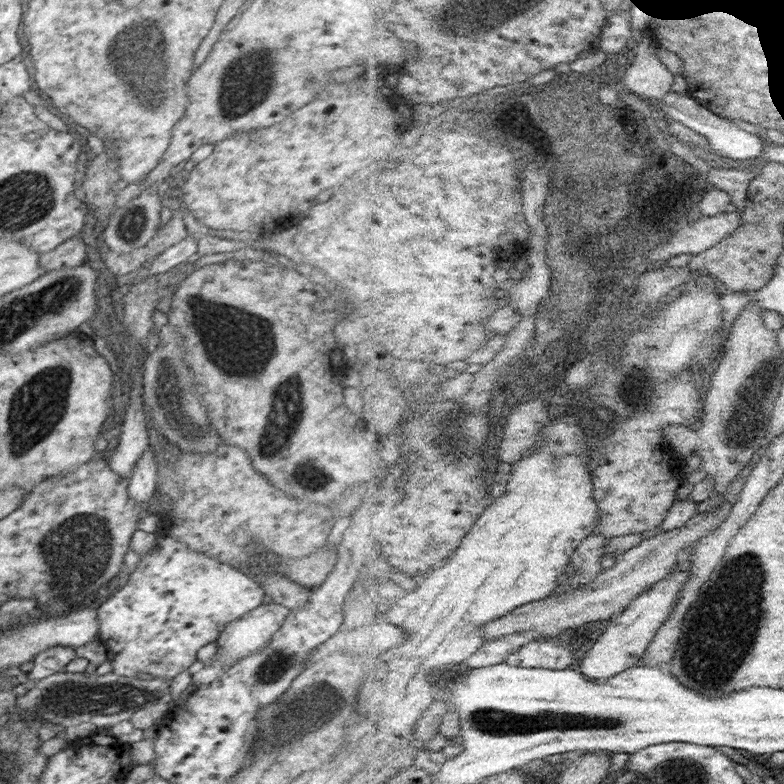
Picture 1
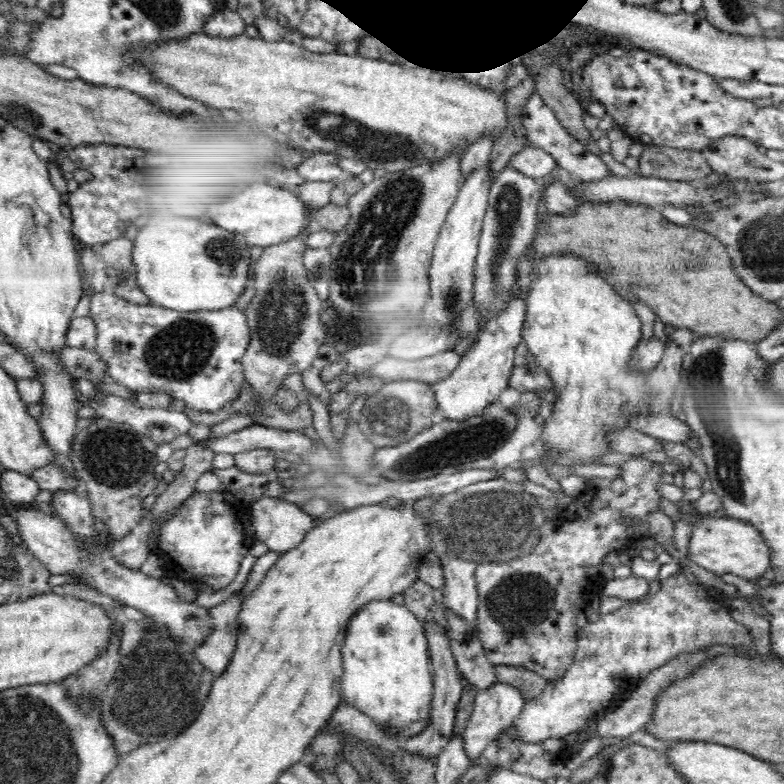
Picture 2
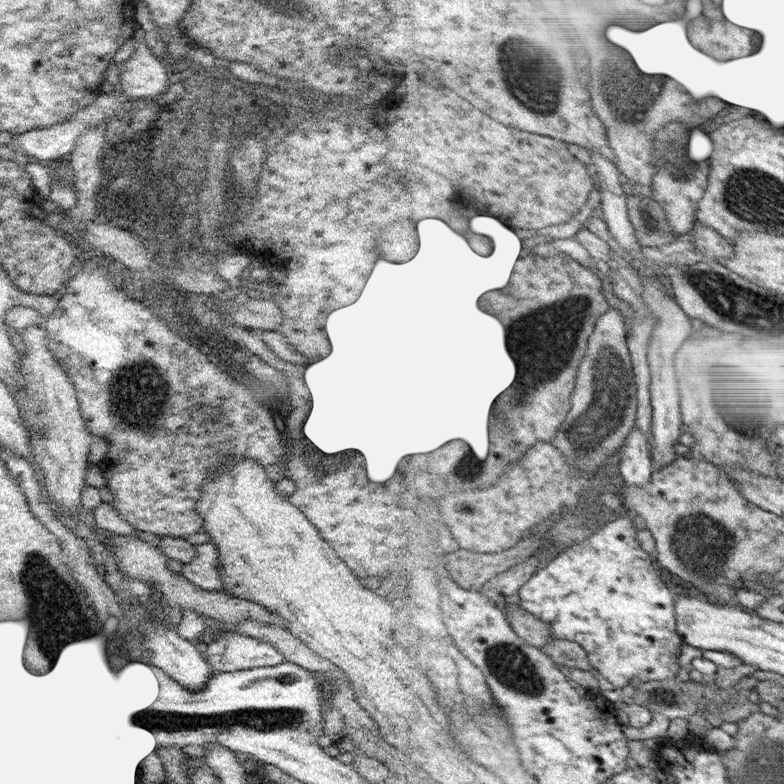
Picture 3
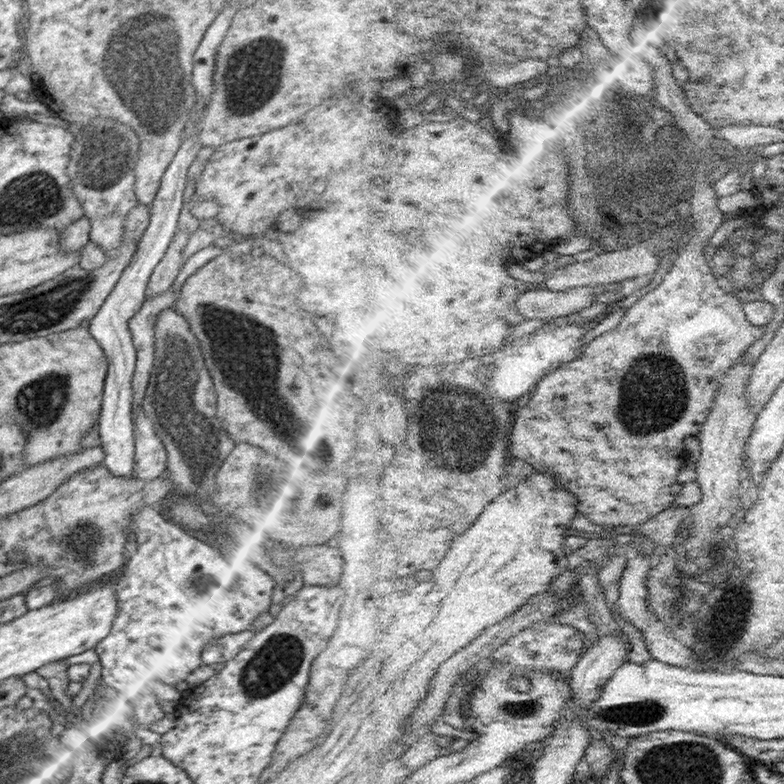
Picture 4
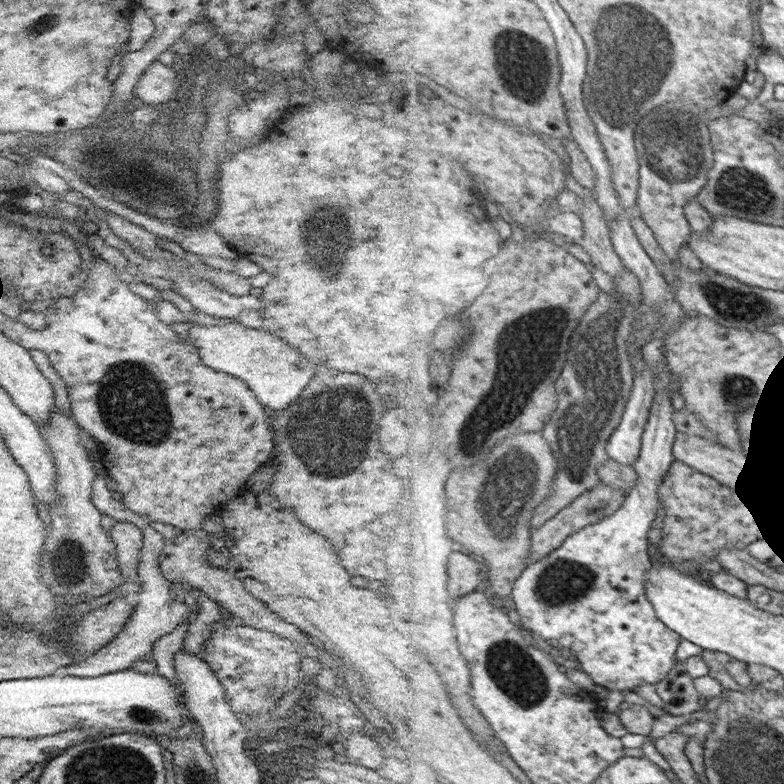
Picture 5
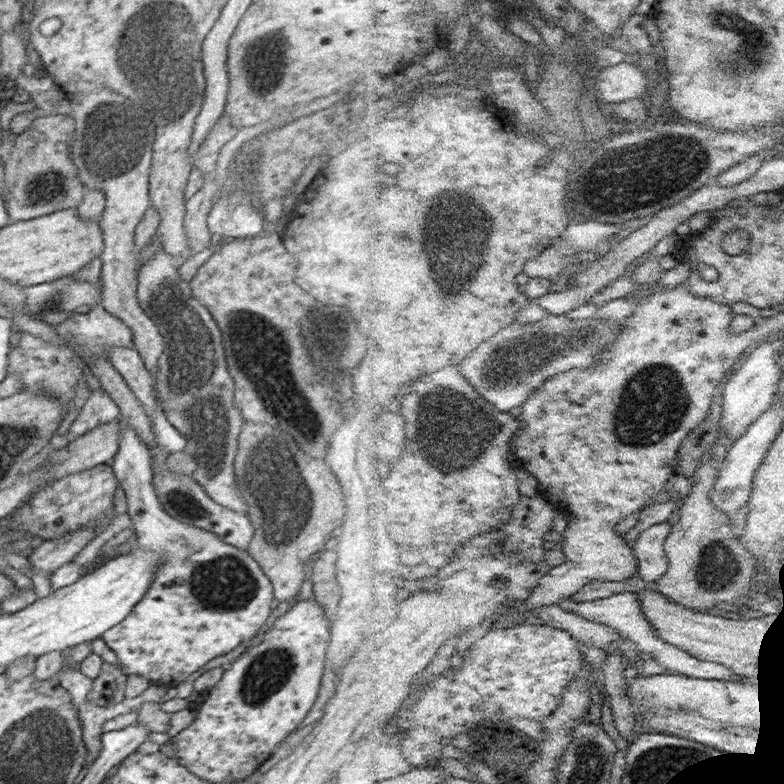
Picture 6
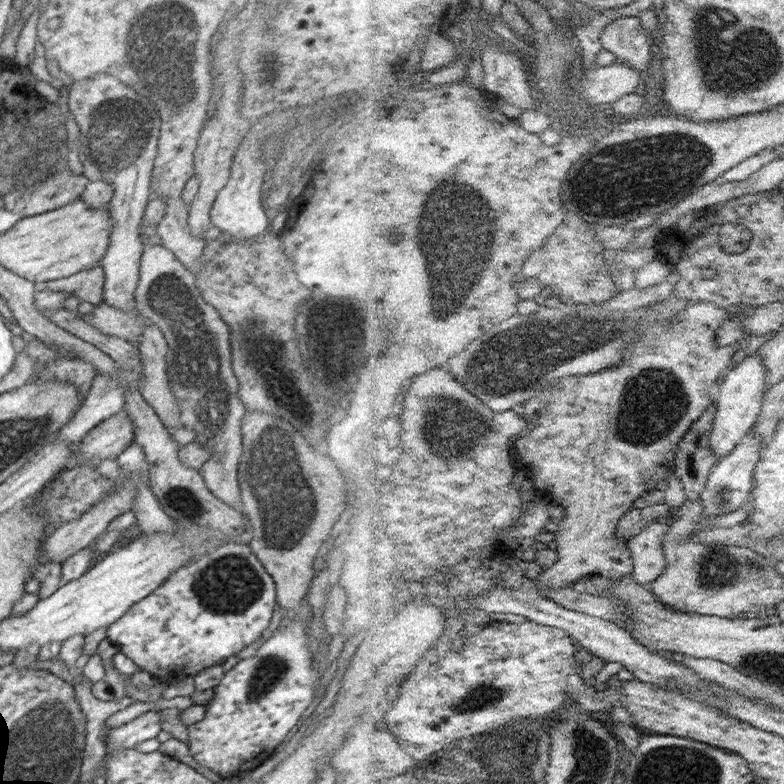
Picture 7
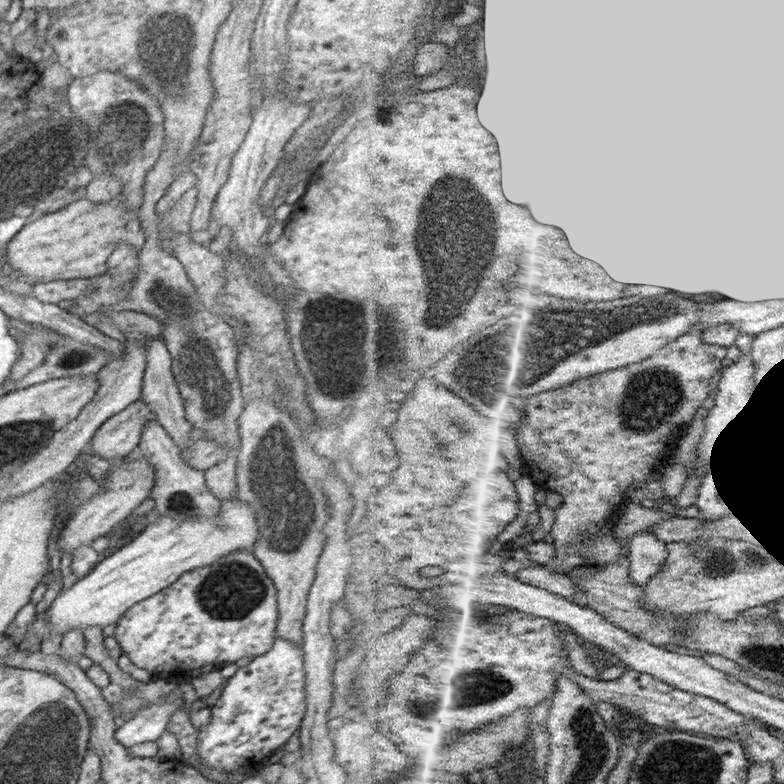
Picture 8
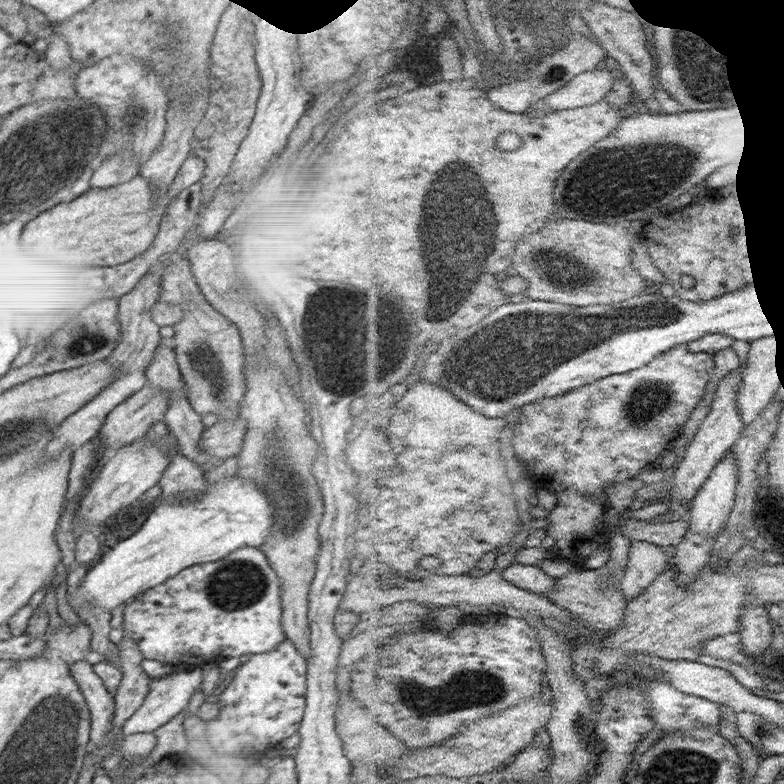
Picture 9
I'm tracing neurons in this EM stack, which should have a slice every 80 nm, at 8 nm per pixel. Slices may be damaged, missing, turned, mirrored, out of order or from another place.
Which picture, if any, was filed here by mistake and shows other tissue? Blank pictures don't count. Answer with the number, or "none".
2

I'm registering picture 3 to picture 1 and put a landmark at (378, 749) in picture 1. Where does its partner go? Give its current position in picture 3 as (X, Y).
(405, 749)

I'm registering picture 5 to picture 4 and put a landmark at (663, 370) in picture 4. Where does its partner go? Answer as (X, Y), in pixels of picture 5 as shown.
(124, 376)

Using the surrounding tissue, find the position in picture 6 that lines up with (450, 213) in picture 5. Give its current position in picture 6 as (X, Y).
(333, 213)

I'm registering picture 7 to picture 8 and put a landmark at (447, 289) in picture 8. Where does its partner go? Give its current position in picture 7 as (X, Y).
(448, 284)

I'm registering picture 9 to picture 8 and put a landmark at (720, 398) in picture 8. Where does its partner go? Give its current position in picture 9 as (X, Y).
(719, 403)

